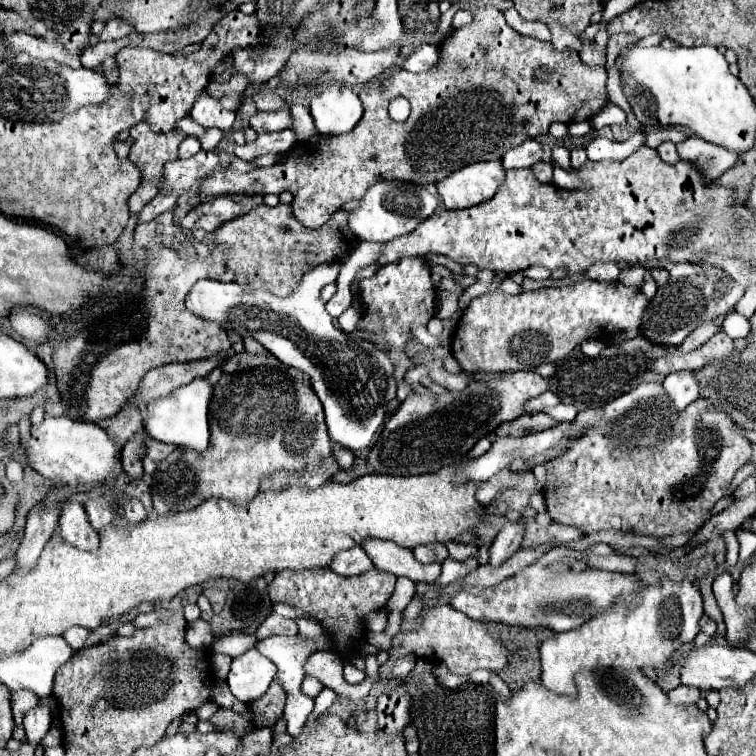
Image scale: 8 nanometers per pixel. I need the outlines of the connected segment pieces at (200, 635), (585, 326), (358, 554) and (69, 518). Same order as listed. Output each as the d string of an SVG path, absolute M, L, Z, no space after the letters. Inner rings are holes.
M194 620L188 624L188 632L186 632L186 638L190 642L190 646L210 646L214 636L212 636L212 628L208 622L204 620Z
M582 280L564 288L542 288L534 292L522 292L518 296L506 292L490 292L472 300L462 314L452 340L452 354L464 372L518 372L536 370L546 362L556 362L568 356L582 340L600 338L610 340L614 332L638 328L642 310L648 306L648 298L640 288L628 288L620 282L594 282Z
M354 546L350 550L336 552L336 556L332 558L328 568L340 576L356 576L366 570L372 570L374 564L370 564L370 558L366 556L366 552L360 546Z
M66 502L60 516L60 536L76 548L94 550L98 548L98 532L86 520L84 506L80 502Z

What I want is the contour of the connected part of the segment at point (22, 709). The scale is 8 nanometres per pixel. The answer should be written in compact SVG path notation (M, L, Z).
M18 690L18 692L12 692L10 702L12 702L14 722L16 722L16 726L22 726L22 718L24 718L26 710L30 710L38 704L38 696L30 694L30 690Z

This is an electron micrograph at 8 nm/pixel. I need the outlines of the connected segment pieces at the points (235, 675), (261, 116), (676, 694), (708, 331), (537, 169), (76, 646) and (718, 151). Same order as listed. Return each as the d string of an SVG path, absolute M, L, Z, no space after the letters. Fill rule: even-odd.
M252 648L232 660L232 668L226 682L230 686L230 692L240 702L248 704L266 694L274 674L276 668L272 666L272 662Z
M286 104L284 108L276 110L276 112L256 112L256 114L250 118L250 128L256 130L258 134L292 130L292 114L290 114L290 106Z
M678 686L678 688L674 688L672 692L668 692L668 698L670 698L670 702L674 702L674 704L696 704L698 702L698 698L700 698L700 690L696 690L696 688L686 688L686 686Z
M712 320L712 322L704 322L702 326L698 326L698 330L694 330L688 338L686 338L686 342L682 342L682 346L680 346L680 350L682 352L690 352L690 350L696 350L696 348L700 348L702 344L706 344L716 332L720 332L720 322L718 320Z
M538 162L532 166L532 170L540 182L552 182L552 164L550 162Z
M74 626L74 628L68 628L62 636L66 638L66 642L70 642L70 648L72 648L74 652L78 652L78 650L84 646L88 634L90 634L90 630L80 628L80 626Z
M686 138L676 146L678 156L684 162L690 162L694 168L700 168L700 176L706 184L716 182L726 170L730 170L738 162L738 154L722 146L710 144L702 138Z

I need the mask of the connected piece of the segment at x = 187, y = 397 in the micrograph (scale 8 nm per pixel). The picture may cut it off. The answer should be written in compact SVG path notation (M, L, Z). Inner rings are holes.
M196 378L188 386L172 390L168 396L160 396L152 400L146 406L144 414L144 430L150 438L174 446L190 446L198 452L204 452L208 448L208 404L210 404L212 386L206 382L206 378Z

